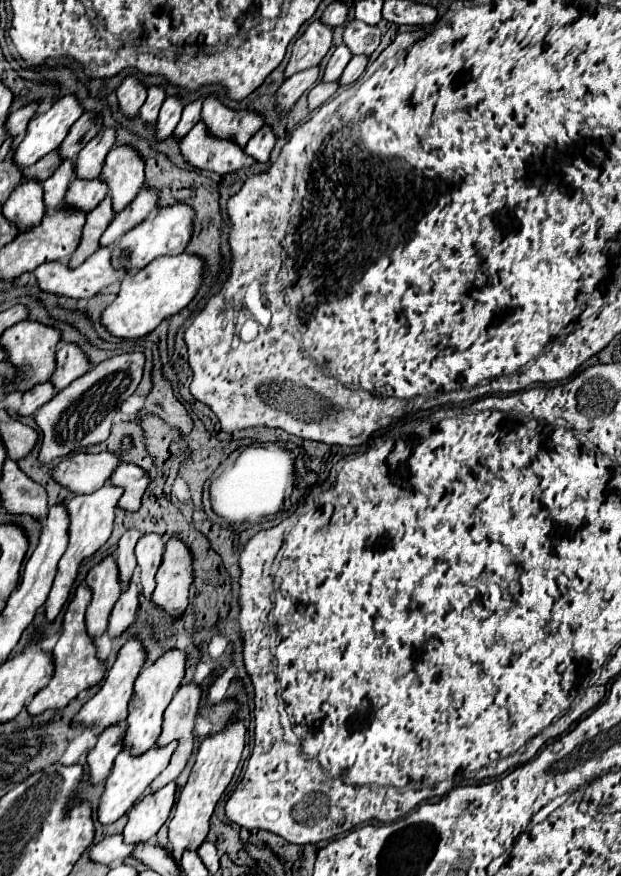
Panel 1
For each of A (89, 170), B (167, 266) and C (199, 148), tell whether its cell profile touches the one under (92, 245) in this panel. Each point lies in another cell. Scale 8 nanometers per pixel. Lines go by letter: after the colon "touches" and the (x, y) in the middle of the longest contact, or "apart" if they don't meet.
A: apart
B: apart
C: apart

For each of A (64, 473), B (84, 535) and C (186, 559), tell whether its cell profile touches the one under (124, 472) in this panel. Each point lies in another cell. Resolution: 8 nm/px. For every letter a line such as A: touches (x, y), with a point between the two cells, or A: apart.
A: touches (114, 470)
B: touches (122, 491)
C: apart

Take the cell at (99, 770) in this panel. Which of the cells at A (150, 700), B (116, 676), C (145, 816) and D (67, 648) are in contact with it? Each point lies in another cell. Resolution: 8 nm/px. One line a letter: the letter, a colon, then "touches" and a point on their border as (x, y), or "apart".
A: touches (123, 734)
B: touches (112, 725)
C: apart
D: apart

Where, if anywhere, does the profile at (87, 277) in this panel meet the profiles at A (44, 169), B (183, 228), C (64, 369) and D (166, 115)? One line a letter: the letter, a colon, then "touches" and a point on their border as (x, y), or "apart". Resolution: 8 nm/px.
A: apart
B: touches (119, 260)
C: apart
D: apart

